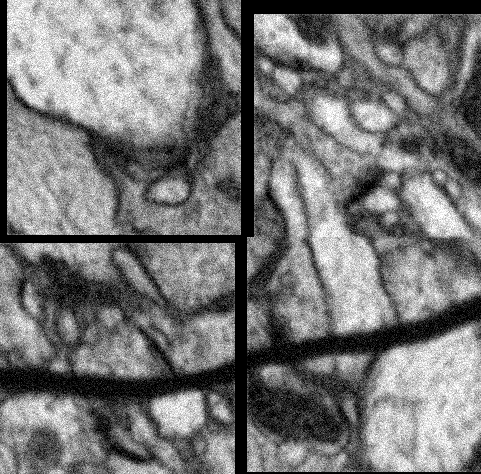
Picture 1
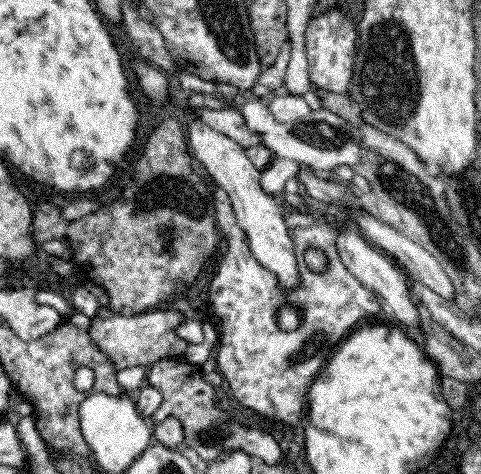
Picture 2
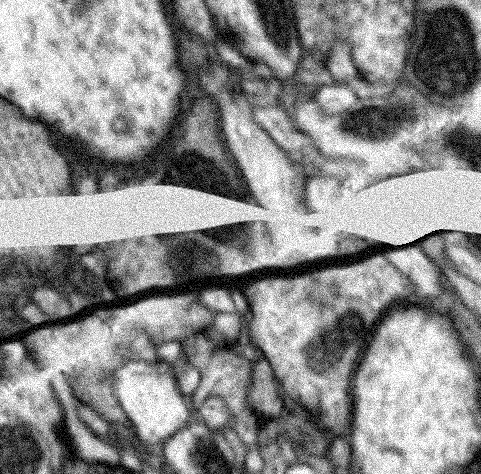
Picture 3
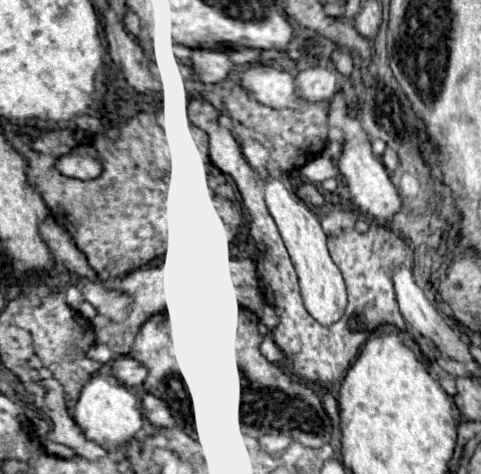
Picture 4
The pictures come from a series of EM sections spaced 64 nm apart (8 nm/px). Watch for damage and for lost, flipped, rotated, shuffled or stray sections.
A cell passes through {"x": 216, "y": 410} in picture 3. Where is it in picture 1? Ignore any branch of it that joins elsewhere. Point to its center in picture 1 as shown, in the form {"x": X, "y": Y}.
{"x": 219, "y": 406}

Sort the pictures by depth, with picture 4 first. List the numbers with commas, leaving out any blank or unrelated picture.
4, 1, 2, 3

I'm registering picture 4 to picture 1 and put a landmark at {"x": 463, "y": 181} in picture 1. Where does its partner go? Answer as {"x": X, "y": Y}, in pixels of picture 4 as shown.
{"x": 404, "y": 152}

